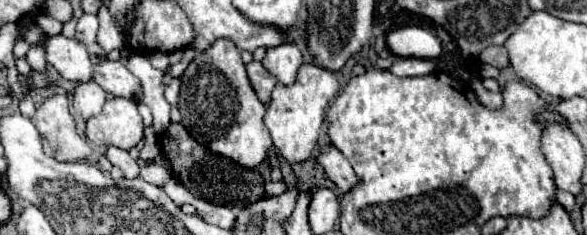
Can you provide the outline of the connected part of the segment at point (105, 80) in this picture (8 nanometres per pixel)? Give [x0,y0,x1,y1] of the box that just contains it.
[95,61,143,105]

